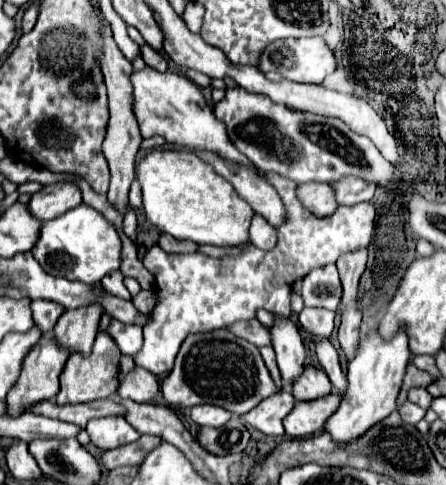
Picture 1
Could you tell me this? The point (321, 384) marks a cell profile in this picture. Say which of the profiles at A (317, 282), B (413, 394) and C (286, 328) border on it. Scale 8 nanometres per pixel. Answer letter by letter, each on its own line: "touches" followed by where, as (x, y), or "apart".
A: apart
B: apart
C: touches (298, 377)

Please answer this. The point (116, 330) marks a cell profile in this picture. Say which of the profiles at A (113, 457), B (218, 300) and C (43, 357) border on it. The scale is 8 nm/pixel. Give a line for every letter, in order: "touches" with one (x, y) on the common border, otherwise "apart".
A: apart
B: touches (142, 341)
C: apart

